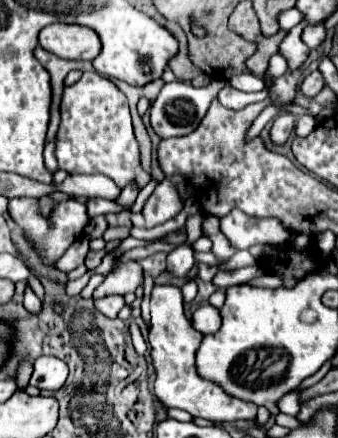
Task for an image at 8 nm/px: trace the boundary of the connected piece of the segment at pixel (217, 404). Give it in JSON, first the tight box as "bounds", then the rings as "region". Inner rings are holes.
{"bounds":[149,286,257,422],"region":[[[155,286],[151,294],[151,320],[149,320],[149,344],[151,356],[157,370],[155,396],[169,408],[181,408],[195,418],[207,418],[213,422],[235,422],[253,420],[257,416],[257,406],[245,400],[237,400],[225,394],[217,384],[203,380],[195,370],[195,350],[201,344],[203,334],[197,332],[185,318],[183,296],[175,286]]]}

